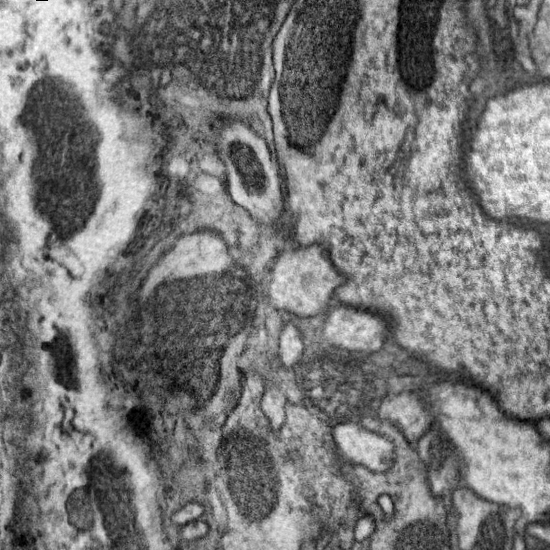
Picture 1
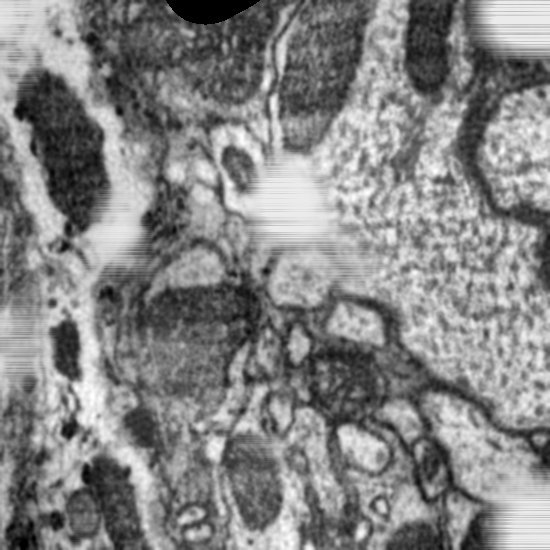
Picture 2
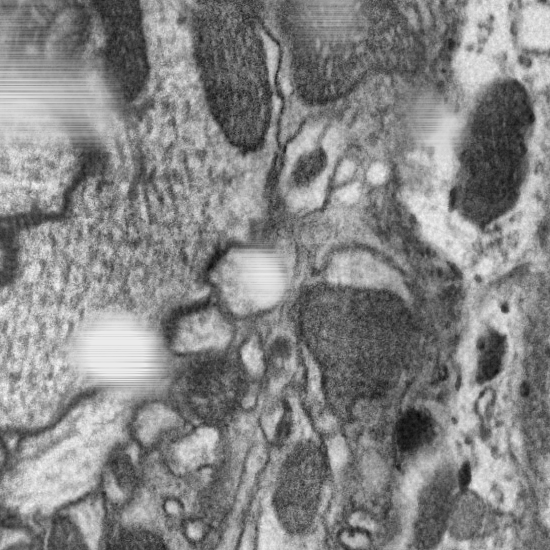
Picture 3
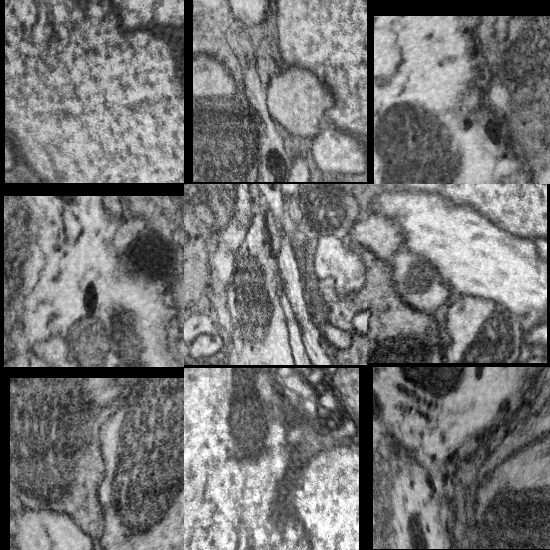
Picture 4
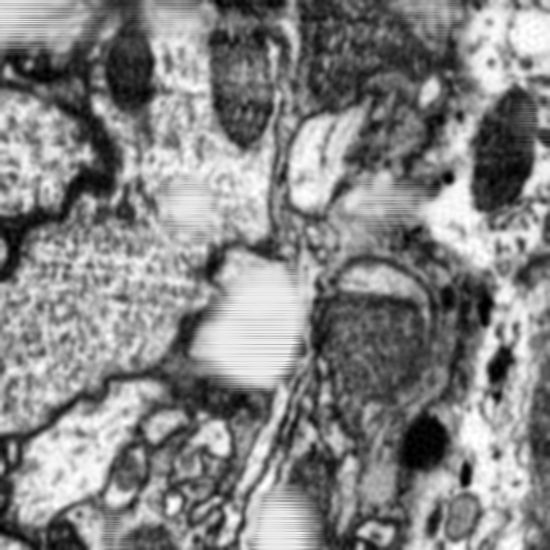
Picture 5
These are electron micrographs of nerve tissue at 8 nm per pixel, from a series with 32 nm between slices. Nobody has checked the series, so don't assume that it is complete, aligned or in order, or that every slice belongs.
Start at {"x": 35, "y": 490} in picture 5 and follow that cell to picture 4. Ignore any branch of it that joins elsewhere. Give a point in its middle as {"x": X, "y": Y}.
{"x": 486, "y": 262}

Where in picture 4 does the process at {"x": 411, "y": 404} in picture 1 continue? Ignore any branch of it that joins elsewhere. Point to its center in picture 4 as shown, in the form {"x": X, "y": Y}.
{"x": 373, "y": 230}

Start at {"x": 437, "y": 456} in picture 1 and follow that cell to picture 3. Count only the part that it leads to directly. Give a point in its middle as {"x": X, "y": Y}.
{"x": 124, "y": 472}

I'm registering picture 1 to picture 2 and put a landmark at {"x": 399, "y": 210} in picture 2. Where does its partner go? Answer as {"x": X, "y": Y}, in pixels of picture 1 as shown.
{"x": 396, "y": 219}

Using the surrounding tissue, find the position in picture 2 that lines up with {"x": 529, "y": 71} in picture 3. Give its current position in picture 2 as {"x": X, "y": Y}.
{"x": 11, "y": 64}

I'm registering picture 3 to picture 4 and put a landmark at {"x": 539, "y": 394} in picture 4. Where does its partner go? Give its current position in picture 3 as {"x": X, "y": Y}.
{"x": 385, "y": 218}

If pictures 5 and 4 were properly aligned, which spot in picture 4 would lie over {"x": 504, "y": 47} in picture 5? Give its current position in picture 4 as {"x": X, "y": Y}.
{"x": 408, "y": 63}

